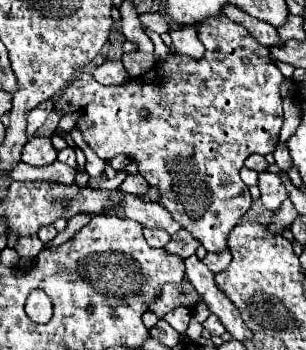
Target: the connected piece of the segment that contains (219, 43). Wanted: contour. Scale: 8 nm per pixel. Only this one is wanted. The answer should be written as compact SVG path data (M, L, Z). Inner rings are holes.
M225 16L221 18L207 18L205 22L197 24L197 32L199 32L199 40L205 44L205 54L203 58L195 60L195 58L189 58L189 56L179 56L179 54L169 54L167 60L155 64L147 74L139 76L137 80L129 80L125 82L123 86L103 86L99 84L91 74L79 74L61 94L61 98L55 102L55 108L63 110L63 114L67 112L73 112L77 108L83 108L85 114L75 122L77 128L81 128L83 132L83 138L87 142L87 146L103 160L111 160L113 156L117 154L127 154L131 158L135 158L139 162L139 174L151 184L151 186L159 186L161 190L161 200L159 204L163 204L171 216L181 222L181 218L185 218L185 228L205 246L207 252L225 252L227 250L227 238L229 238L229 232L237 226L237 222L241 220L241 216L249 210L251 206L251 194L249 194L249 188L243 184L243 180L239 178L239 170L243 168L243 162L245 158L251 154L251 152L261 152L261 154L269 154L273 152L273 148L277 146L279 142L279 130L283 126L283 96L281 96L281 82L285 80L285 76L279 72L279 68L273 64L271 56L269 56L269 50L265 46L261 46L257 40L253 40L249 36L249 32L235 24L235 22L229 22ZM141 108L147 108L147 116L141 116L139 110Z

